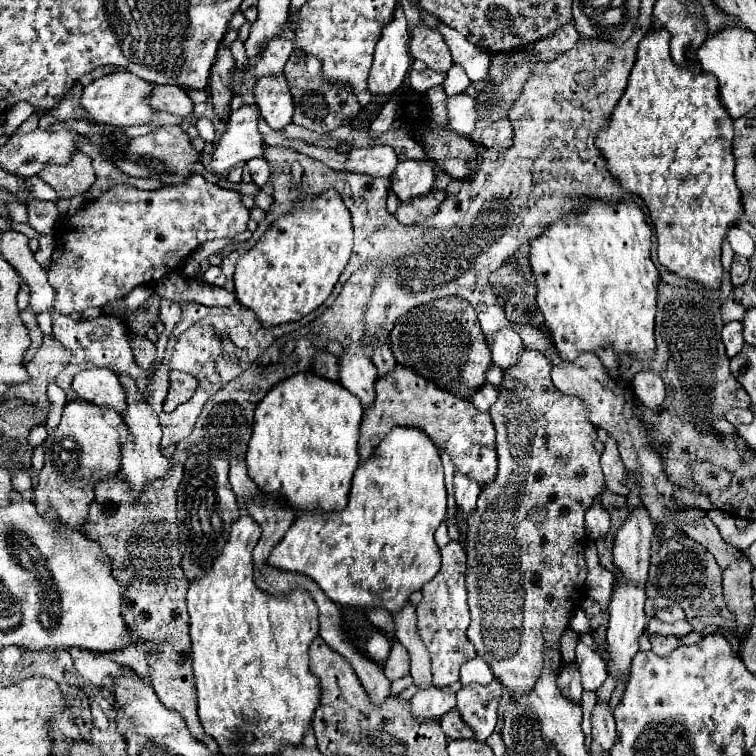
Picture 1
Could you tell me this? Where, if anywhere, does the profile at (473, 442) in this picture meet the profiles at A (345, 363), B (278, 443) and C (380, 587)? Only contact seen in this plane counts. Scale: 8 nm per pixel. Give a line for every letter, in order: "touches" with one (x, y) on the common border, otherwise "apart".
A: touches (374, 393)
B: touches (358, 435)
C: touches (403, 426)

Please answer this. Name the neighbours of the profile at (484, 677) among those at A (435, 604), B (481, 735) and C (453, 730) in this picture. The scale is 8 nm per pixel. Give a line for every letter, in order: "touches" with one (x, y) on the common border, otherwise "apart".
A: touches (462, 664)
B: touches (478, 685)
C: apart

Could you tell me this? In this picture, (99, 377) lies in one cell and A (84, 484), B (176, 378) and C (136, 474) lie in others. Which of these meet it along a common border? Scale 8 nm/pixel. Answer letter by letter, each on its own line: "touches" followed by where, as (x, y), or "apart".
A: touches (97, 405)
B: apart
C: touches (124, 393)

